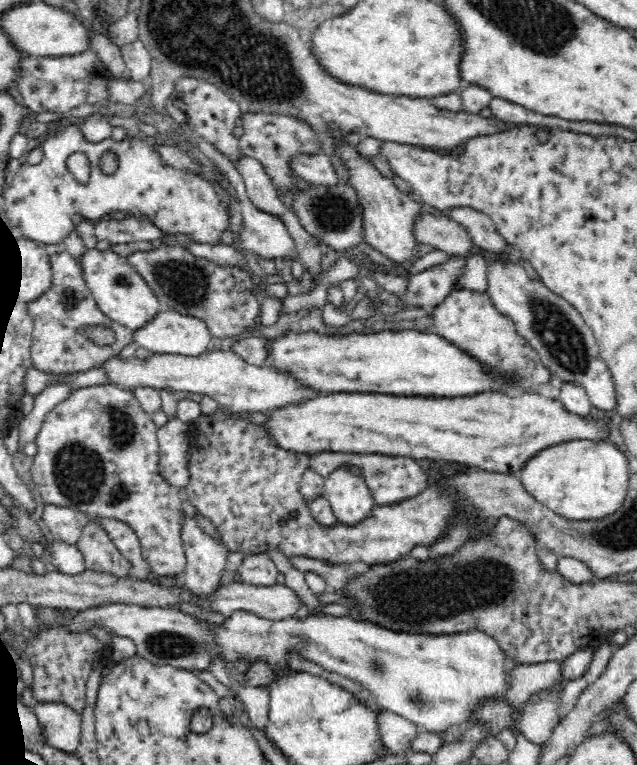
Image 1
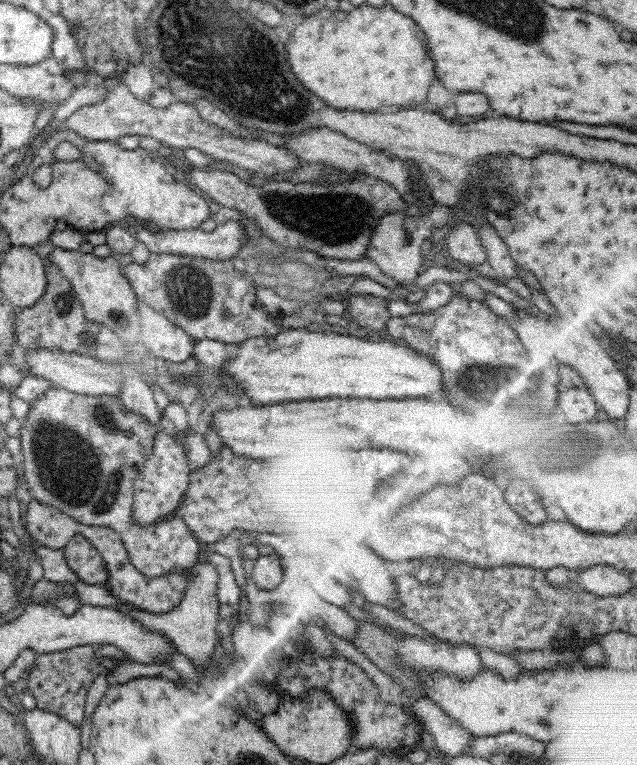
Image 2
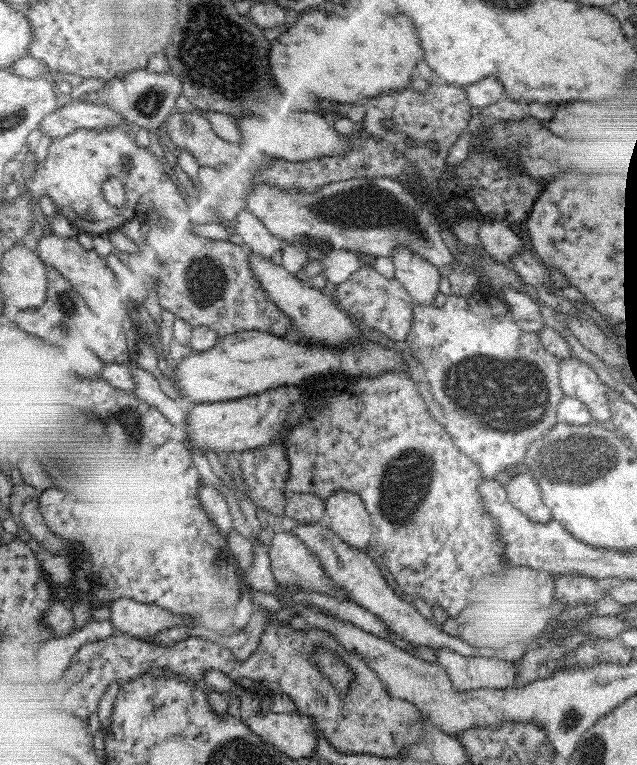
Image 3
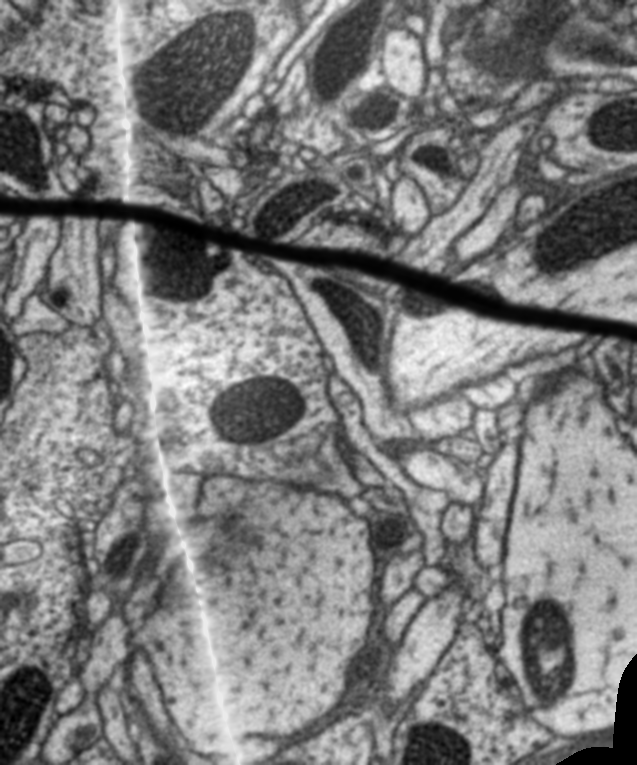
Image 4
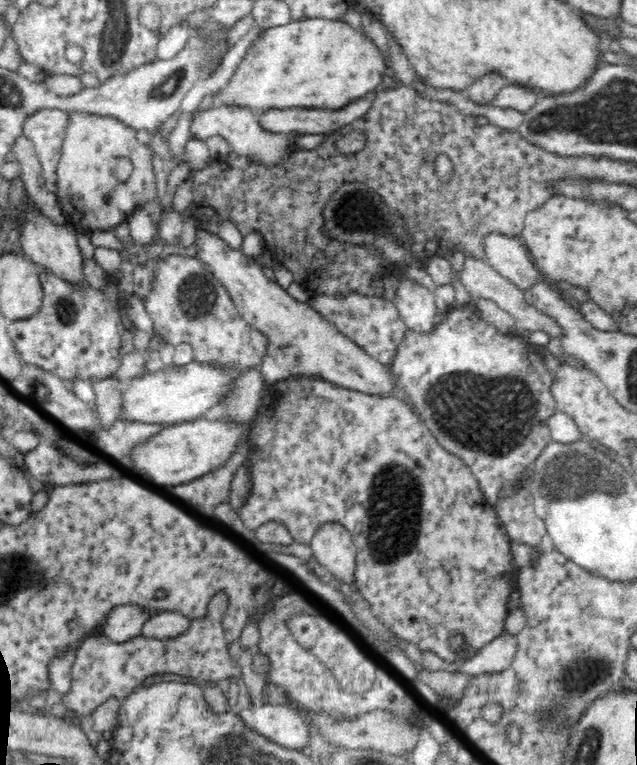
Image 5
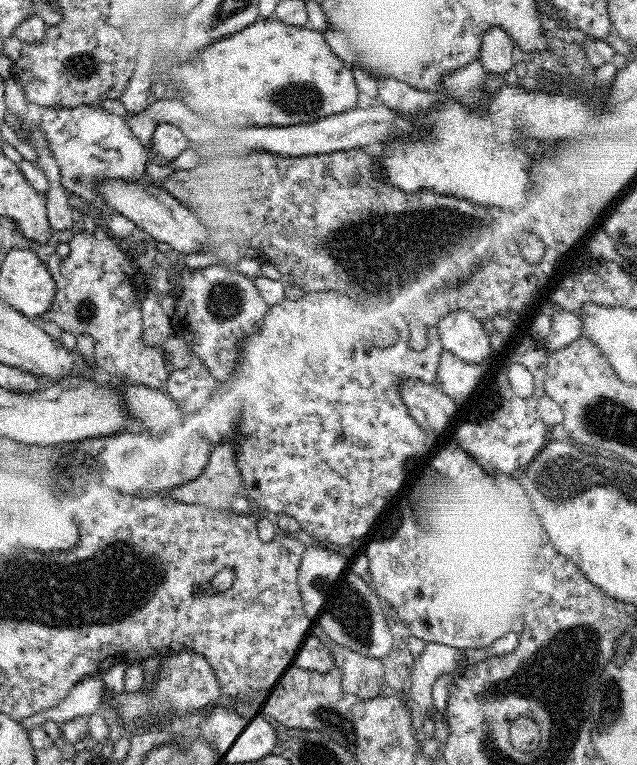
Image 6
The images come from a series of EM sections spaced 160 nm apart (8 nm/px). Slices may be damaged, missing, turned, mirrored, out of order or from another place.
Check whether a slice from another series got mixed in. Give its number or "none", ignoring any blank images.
4

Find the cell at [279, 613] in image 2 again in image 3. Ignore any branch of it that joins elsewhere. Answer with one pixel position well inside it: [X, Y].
[565, 705]

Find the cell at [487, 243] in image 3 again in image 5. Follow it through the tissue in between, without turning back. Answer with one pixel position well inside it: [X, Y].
[504, 253]

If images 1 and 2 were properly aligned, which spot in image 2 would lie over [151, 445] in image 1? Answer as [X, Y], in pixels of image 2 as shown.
[145, 450]

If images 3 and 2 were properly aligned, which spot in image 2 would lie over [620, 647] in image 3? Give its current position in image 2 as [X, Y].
[622, 646]

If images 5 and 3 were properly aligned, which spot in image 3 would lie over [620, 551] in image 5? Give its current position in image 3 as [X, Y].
[630, 540]

